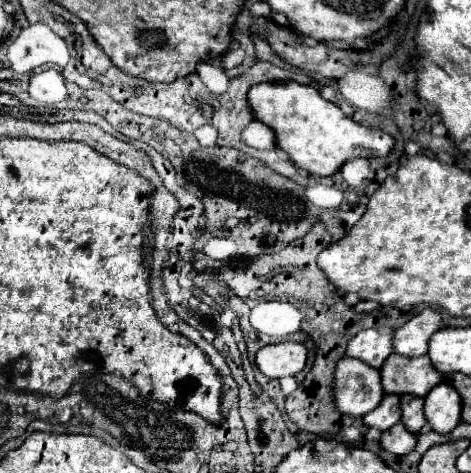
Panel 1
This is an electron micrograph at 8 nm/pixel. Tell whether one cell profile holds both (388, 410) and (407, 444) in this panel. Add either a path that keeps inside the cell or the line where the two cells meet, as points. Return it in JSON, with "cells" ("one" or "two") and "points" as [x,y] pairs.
{"cells":"two","points":[[382,433],[386,432],[387,430],[389,430],[389,428],[392,428],[393,426],[395,426],[395,424],[398,424],[401,421]]}

